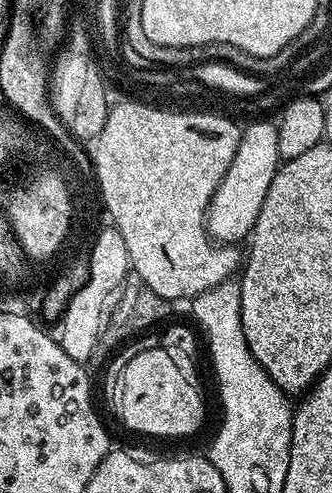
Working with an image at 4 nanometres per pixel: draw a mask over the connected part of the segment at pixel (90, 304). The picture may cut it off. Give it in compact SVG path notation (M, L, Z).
M115 229L96 231L96 240L93 246L88 247L90 256L90 278L83 285L81 291L64 307L65 315L61 318L61 334L59 333L59 341L63 352L67 352L67 356L71 356L71 360L85 364L91 354L95 352L97 342L101 338L103 323L107 318L107 308L105 305L109 302L109 297L116 295L118 291L125 285L126 278L131 273L129 257L127 256L127 244L123 244L123 236L119 236L119 232Z

